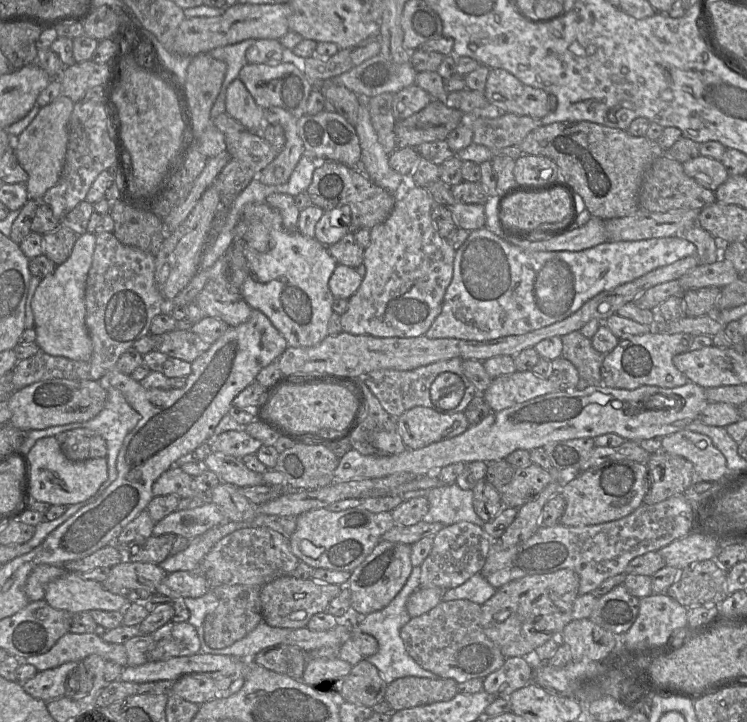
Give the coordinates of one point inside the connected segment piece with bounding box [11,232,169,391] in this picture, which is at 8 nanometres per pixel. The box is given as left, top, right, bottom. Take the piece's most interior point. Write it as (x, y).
(121, 297)

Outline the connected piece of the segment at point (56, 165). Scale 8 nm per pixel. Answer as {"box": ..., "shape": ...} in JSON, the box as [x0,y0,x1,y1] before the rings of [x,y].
{"box":[10,95,74,199],"shape":[[[63,95],[50,104],[41,107],[33,121],[18,136],[10,135],[10,148],[13,148],[21,167],[27,172],[25,183],[28,199],[42,199],[45,192],[58,182],[66,156],[68,123],[74,102]]]}

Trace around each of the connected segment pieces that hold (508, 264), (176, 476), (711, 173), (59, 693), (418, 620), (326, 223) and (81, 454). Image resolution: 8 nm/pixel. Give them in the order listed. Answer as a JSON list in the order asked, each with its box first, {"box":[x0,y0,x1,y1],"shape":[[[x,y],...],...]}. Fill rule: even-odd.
[{"box":[425,227,697,341],"shape":[[[483,227],[473,230],[465,243],[456,250],[453,276],[445,292],[441,312],[425,336],[431,339],[490,341],[523,335],[566,319],[603,291],[613,290],[657,268],[689,256],[697,256],[697,248],[690,241],[680,237],[604,242],[582,251],[531,252],[510,244],[495,228]]]},{"box":[152,466,209,501],"shape":[[[172,466],[161,474],[153,484],[152,492],[154,497],[173,494],[179,498],[202,498],[205,501],[209,501],[208,493],[198,490],[193,477],[177,466]]]},{"box":[682,156,729,191],"shape":[[[698,156],[682,163],[685,173],[704,188],[715,191],[729,174],[721,160]]]},{"box":[22,662,78,703],"shape":[[[67,662],[53,669],[38,671],[33,678],[22,684],[22,688],[31,697],[42,700],[46,703],[65,696],[66,683],[69,676],[72,673],[76,675],[78,672],[78,663]]]},{"box":[400,600,506,683],"shape":[[[469,600],[441,601],[433,609],[412,617],[400,630],[408,654],[425,670],[457,683],[484,678],[499,669],[506,657],[481,626],[481,606]]]},{"box":[314,205,352,246],"shape":[[[339,205],[326,209],[315,226],[314,238],[325,246],[335,244],[350,233],[351,222],[352,212],[349,206]]]},{"box":[55,428,107,461],"shape":[[[76,428],[55,436],[63,454],[72,461],[104,458],[107,455],[105,439],[96,431]]]}]

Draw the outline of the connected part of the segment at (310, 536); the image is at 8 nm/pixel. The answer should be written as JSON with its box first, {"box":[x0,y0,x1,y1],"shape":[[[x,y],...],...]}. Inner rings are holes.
{"box":[289,507,385,571],"shape":[[[355,507],[332,512],[325,508],[312,509],[297,516],[297,526],[289,536],[291,550],[313,568],[353,571],[382,540],[385,521],[364,508]]]}

